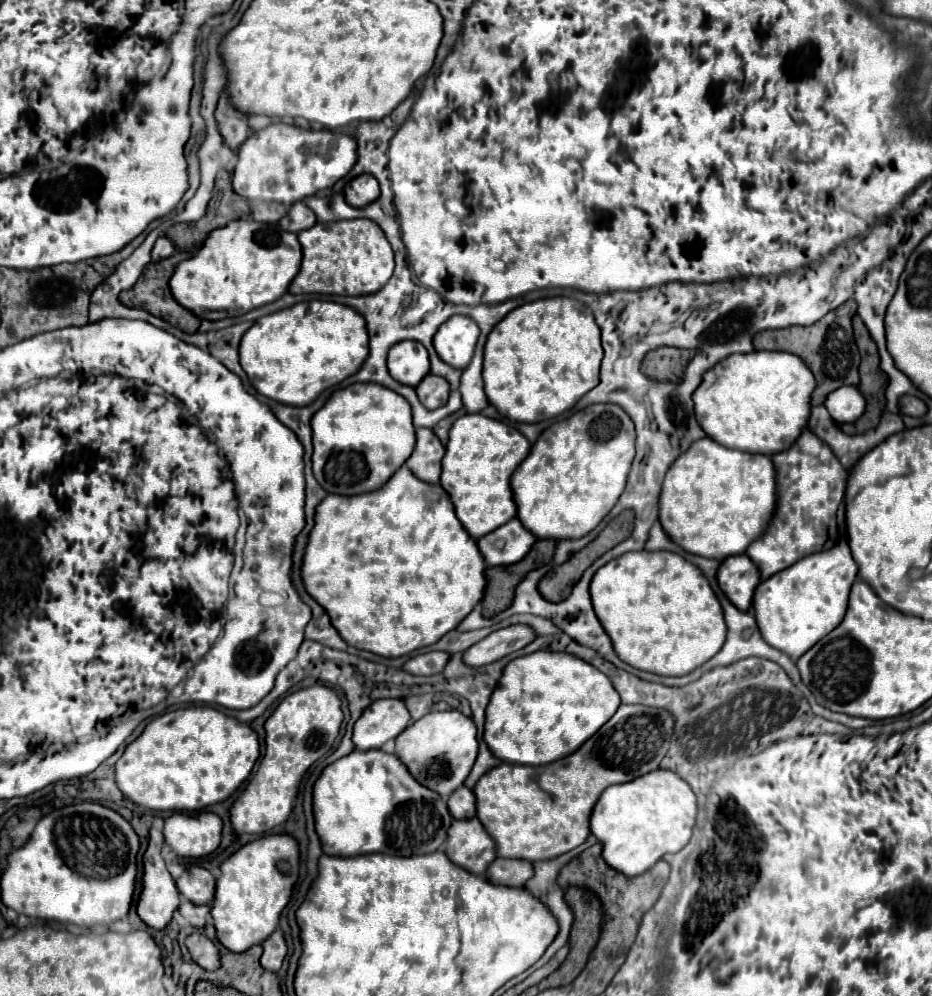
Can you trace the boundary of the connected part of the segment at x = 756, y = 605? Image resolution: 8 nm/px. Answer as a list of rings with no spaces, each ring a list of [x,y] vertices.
[[[841,538],[834,548],[804,556],[804,560],[798,560],[792,568],[784,568],[784,572],[776,572],[776,576],[760,582],[754,592],[752,612],[760,624],[764,640],[798,660],[808,648],[842,622],[856,574],[858,566],[852,560],[847,541]]]

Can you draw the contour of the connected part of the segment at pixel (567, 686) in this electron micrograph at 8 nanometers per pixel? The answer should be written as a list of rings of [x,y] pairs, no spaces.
[[[532,652],[528,656],[512,660],[512,664],[504,668],[496,692],[492,692],[492,700],[486,708],[484,742],[488,744],[490,752],[502,762],[544,766],[578,750],[596,730],[602,728],[606,720],[614,716],[618,706],[618,692],[612,688],[612,682],[598,668],[564,652]]]

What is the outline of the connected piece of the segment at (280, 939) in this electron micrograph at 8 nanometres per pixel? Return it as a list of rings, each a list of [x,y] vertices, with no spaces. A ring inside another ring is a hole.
[[[276,930],[272,932],[272,936],[268,936],[268,940],[262,942],[262,958],[260,958],[260,964],[262,968],[270,970],[270,972],[278,972],[280,966],[282,966],[282,960],[288,952],[286,948],[286,942],[284,942],[284,936],[282,936],[282,930]]]

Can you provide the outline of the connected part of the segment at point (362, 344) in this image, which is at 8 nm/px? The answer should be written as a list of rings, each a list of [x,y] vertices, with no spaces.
[[[310,300],[268,314],[252,324],[240,342],[240,364],[266,398],[290,406],[310,404],[322,390],[358,372],[368,356],[366,320],[350,306]]]

